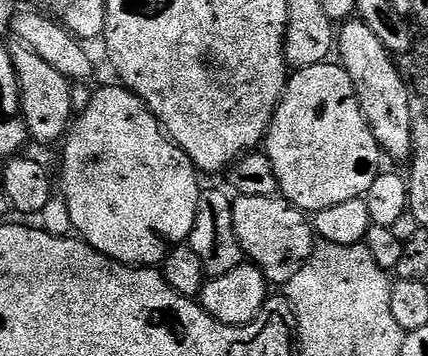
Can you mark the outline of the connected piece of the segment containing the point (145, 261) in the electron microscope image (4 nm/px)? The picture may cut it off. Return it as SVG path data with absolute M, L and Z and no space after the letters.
M125 86L106 87L103 91L95 90L91 97L91 104L73 120L72 126L65 136L62 147L62 191L61 198L65 199L68 205L68 213L72 213L72 225L74 231L88 244L92 249L96 249L101 255L108 259L113 259L115 263L123 263L125 267L153 267L165 263L170 252L176 247L183 246L189 240L192 229L196 225L196 205L200 194L198 187L198 178L200 172L194 166L193 161L178 148L177 143L162 130L162 124L159 123L153 113L151 113L146 104L134 94L133 91L126 90Z

